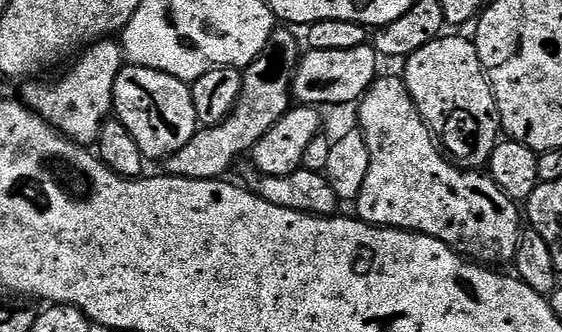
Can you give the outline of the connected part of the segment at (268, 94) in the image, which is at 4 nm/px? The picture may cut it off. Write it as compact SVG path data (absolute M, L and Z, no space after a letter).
M288 28L273 30L266 48L250 65L243 67L240 95L231 114L214 126L197 129L194 137L166 159L167 173L173 178L194 180L220 180L240 157L251 152L258 140L270 132L270 128L282 115L288 113L294 102L292 80L302 57L302 46Z

